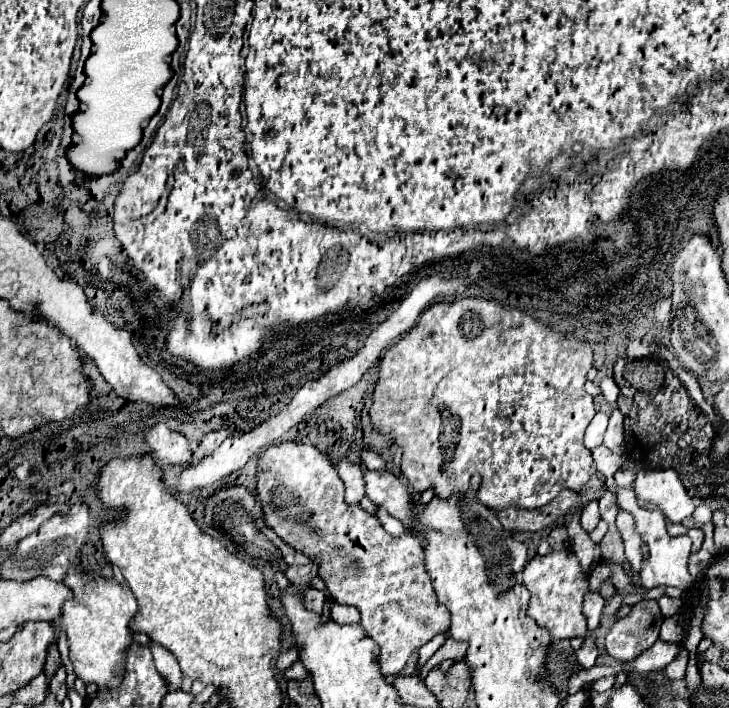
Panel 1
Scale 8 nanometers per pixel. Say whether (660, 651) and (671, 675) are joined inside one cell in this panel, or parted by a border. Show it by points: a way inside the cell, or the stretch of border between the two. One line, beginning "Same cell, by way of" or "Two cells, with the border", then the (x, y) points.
Two cells, with the border (660, 673), (661, 670), (663, 670), (668, 664), (674, 661), (674, 659), (679, 655), (679, 652), (681, 652), (681, 649), (685, 648)

